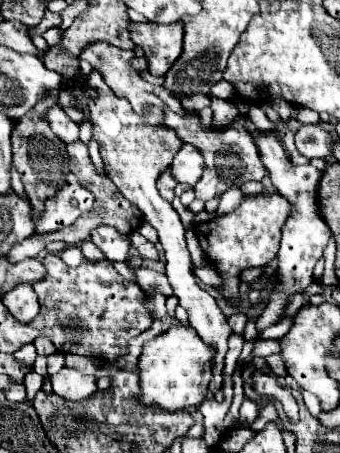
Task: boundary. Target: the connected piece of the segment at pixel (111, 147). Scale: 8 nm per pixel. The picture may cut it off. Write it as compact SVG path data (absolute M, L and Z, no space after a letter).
M94 71L88 77L88 85L94 87L98 93L98 97L92 103L88 103L88 109L90 109L88 119L94 125L94 137L100 143L100 155L104 159L104 171L110 175L110 179L114 181L118 191L132 205L136 205L142 211L144 221L148 221L158 231L158 237L160 237L160 243L164 249L166 277L174 289L174 295L178 297L180 305L188 311L188 321L196 329L196 333L208 345L212 345L216 349L216 355L212 361L214 363L214 379L210 383L210 391L220 389L222 387L220 373L224 367L224 355L228 349L228 335L232 333L232 329L230 329L224 313L216 305L214 297L196 283L194 263L192 263L190 253L186 249L186 239L184 239L186 231L184 231L184 225L180 221L180 215L176 213L176 209L168 201L162 201L162 197L158 195L158 189L156 189L158 175L170 165L170 161L174 159L174 155L182 147L182 141L176 137L176 133L172 129L158 125L160 111L154 111L154 125L150 125L148 119L138 117L126 99L118 99L112 93L112 89L108 89L108 85L104 83L104 79L98 71Z

